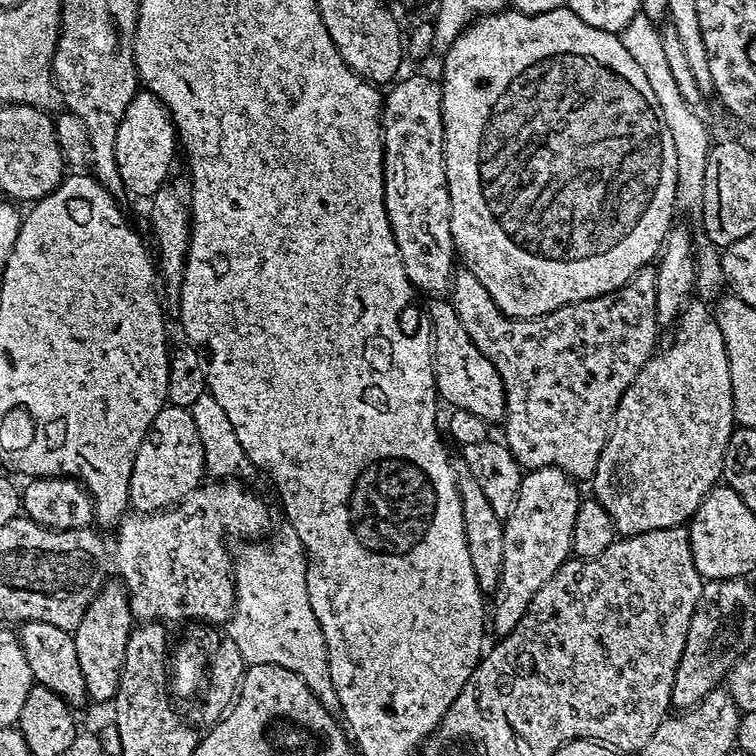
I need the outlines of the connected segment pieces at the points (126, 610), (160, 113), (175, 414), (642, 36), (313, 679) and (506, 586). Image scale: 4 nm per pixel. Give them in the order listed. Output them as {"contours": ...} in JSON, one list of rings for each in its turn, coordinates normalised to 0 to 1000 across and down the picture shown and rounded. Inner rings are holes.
{"contours":[[[[143,770],[132,784],[122,792],[108,823],[103,823],[98,843],[103,860],[103,877],[112,898],[115,925],[148,929],[156,913],[157,894],[161,892],[163,870],[167,866],[168,845],[177,829],[175,803],[169,799],[169,786],[159,770]]],[[[194,119],[181,120],[167,143],[152,183],[152,213],[156,214],[165,253],[192,265],[205,259],[226,234],[224,230],[233,201],[235,204],[235,181],[226,148]]],[[[222,534],[212,544],[209,553],[204,553],[193,579],[188,579],[188,590],[183,590],[183,601],[177,606],[177,622],[172,622],[171,668],[185,680],[200,680],[231,672],[233,668],[242,667],[258,646],[265,644],[271,630],[267,579],[262,574],[257,553],[250,541]]],[[[843,19],[825,37],[823,52],[833,77],[854,98],[854,108],[860,108],[860,119],[865,119],[865,130],[870,130],[870,140],[876,140],[876,152],[881,155],[881,167],[886,167],[886,183],[892,183],[892,204],[897,209],[897,241],[894,242],[894,275],[905,280],[925,282],[931,274],[931,253],[934,251],[934,214],[944,189],[937,181],[937,169],[922,144],[902,130],[901,120],[886,94],[881,71],[876,66],[874,38],[860,24]]],[[[372,693],[370,700],[366,697],[358,705],[360,714],[324,718],[323,726],[311,731],[307,759],[312,769],[312,800],[299,827],[299,841],[310,849],[310,854],[315,854],[315,865],[320,865],[324,880],[356,878],[389,886],[389,892],[394,892],[394,897],[410,907],[415,923],[421,923],[431,939],[443,943],[450,930],[447,913],[442,913],[442,897],[437,897],[431,844],[426,839],[426,828],[421,828],[421,817],[415,817],[415,807],[410,807],[410,786],[405,780],[407,733],[385,693]]],[[[705,619],[693,624],[690,643],[685,648],[685,664],[667,688],[669,733],[661,775],[653,784],[656,800],[648,804],[648,831],[657,836],[657,843],[673,841],[696,812],[706,786],[712,786],[712,780],[717,780],[717,775],[722,775],[722,770],[728,770],[728,765],[733,765],[738,753],[758,734],[759,693],[770,660],[770,652],[762,646],[766,646],[763,636],[750,630],[742,619]]]]}

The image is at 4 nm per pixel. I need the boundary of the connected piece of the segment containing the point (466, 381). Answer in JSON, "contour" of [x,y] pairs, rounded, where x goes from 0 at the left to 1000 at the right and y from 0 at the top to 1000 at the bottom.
{"contour":[[[577,394],[563,407],[565,417],[571,419],[571,454],[577,467],[577,517],[581,528],[598,540],[622,542],[622,548],[632,548],[632,553],[656,563],[667,556],[669,521],[664,500],[659,500],[659,489],[653,489],[653,479],[622,452],[622,442],[616,442],[616,431],[606,421],[597,401],[587,394]]]}

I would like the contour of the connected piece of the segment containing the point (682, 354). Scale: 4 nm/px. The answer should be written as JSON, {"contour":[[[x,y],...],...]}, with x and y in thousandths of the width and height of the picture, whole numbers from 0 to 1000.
{"contour":[[[930,399],[911,401],[910,406],[899,414],[899,422],[894,425],[892,438],[894,438],[894,446],[890,447],[889,456],[880,466],[877,463],[869,464],[858,474],[854,484],[844,495],[844,500],[839,503],[828,516],[828,521],[820,528],[820,534],[815,540],[815,554],[810,557],[808,573],[794,602],[788,626],[783,628],[780,636],[782,655],[799,671],[802,680],[807,680],[816,705],[821,710],[843,709],[860,701],[898,698],[909,694],[917,680],[923,675],[923,669],[935,659],[937,652],[948,644],[958,622],[958,602],[971,570],[966,479],[962,478],[960,452],[955,447],[955,439],[951,437],[948,426],[946,426],[943,409]]]}

